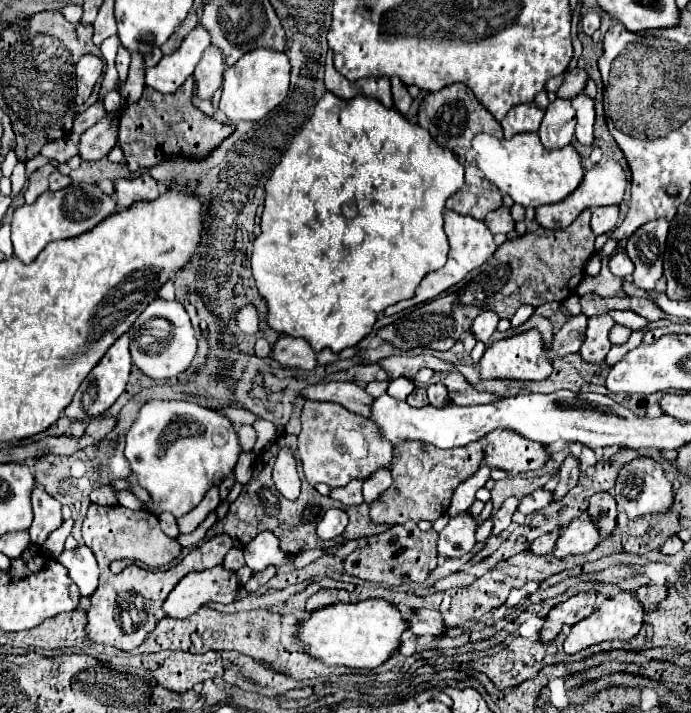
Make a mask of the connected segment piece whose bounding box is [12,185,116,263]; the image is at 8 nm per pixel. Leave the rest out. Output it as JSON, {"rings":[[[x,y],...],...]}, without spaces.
{"rings":[[[70,185],[56,193],[46,191],[32,205],[22,205],[14,211],[12,219],[14,257],[18,257],[22,263],[32,263],[50,241],[70,239],[86,231],[92,231],[100,221],[114,213],[116,201],[110,195],[102,193],[102,189],[96,185]]]}

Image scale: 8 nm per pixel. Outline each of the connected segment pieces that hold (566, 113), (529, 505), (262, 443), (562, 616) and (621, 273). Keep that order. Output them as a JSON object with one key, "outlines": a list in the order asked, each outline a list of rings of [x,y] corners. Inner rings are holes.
{"outlines":[[[[556,99],[548,105],[544,121],[540,125],[540,139],[542,145],[548,149],[566,147],[574,141],[574,127],[576,127],[576,113],[568,99]]],[[[538,489],[538,491],[534,491],[532,495],[526,495],[526,497],[520,501],[518,513],[528,515],[528,513],[534,513],[534,511],[540,511],[540,509],[544,509],[550,501],[552,501],[552,493],[550,493],[550,491],[544,491],[544,489]]],[[[258,419],[256,423],[254,423],[254,429],[256,429],[256,435],[258,435],[258,439],[256,439],[256,445],[254,445],[254,453],[262,453],[262,451],[266,451],[270,445],[272,445],[272,441],[276,439],[276,427],[272,425],[272,423],[268,423],[268,421],[264,421],[264,419]]],[[[578,593],[574,597],[570,597],[566,603],[556,605],[548,615],[546,615],[546,623],[540,629],[540,641],[542,643],[550,643],[556,639],[558,633],[562,633],[562,629],[568,625],[578,623],[580,619],[588,617],[594,609],[596,603],[596,595],[594,593]]],[[[616,253],[612,259],[610,259],[610,271],[616,275],[616,277],[626,277],[634,271],[634,265],[632,261],[628,259],[626,253]]]]}

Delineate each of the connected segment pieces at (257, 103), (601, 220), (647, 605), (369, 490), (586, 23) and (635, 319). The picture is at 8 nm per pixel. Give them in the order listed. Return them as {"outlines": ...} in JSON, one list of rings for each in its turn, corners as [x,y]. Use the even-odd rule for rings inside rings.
{"outlines":[[[[264,47],[250,51],[224,71],[224,89],[218,107],[228,117],[230,123],[260,121],[268,111],[272,111],[286,99],[288,83],[290,83],[290,61],[286,53],[268,51]]],[[[610,205],[610,207],[598,207],[592,211],[592,221],[590,227],[594,231],[594,235],[602,235],[602,233],[610,233],[614,229],[618,221],[618,207]]],[[[646,585],[646,587],[640,587],[636,591],[636,599],[640,601],[640,605],[644,607],[644,613],[648,613],[650,609],[654,609],[660,601],[664,601],[668,595],[668,589],[666,587],[658,587],[658,585]]],[[[376,471],[376,475],[372,475],[370,479],[364,481],[364,487],[362,487],[362,497],[364,497],[364,503],[374,503],[384,491],[386,487],[392,483],[392,475],[390,471]]],[[[586,13],[584,17],[582,17],[582,31],[590,37],[596,29],[600,27],[600,17],[598,17],[598,13]]],[[[612,310],[609,312],[609,315],[616,323],[626,326],[632,331],[645,328],[648,324],[648,321],[646,321],[646,319],[640,317],[639,315],[636,315],[636,313],[632,311]]]]}

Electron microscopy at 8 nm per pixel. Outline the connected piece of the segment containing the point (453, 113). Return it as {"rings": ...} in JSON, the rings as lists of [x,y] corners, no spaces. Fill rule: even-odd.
{"rings":[[[454,83],[454,85],[444,87],[442,91],[430,93],[420,105],[418,125],[424,127],[442,149],[450,149],[452,153],[456,153],[464,167],[472,163],[470,143],[478,133],[490,133],[490,135],[502,137],[500,123],[492,119],[492,115],[478,103],[478,99],[472,95],[472,91],[464,83]]]}

